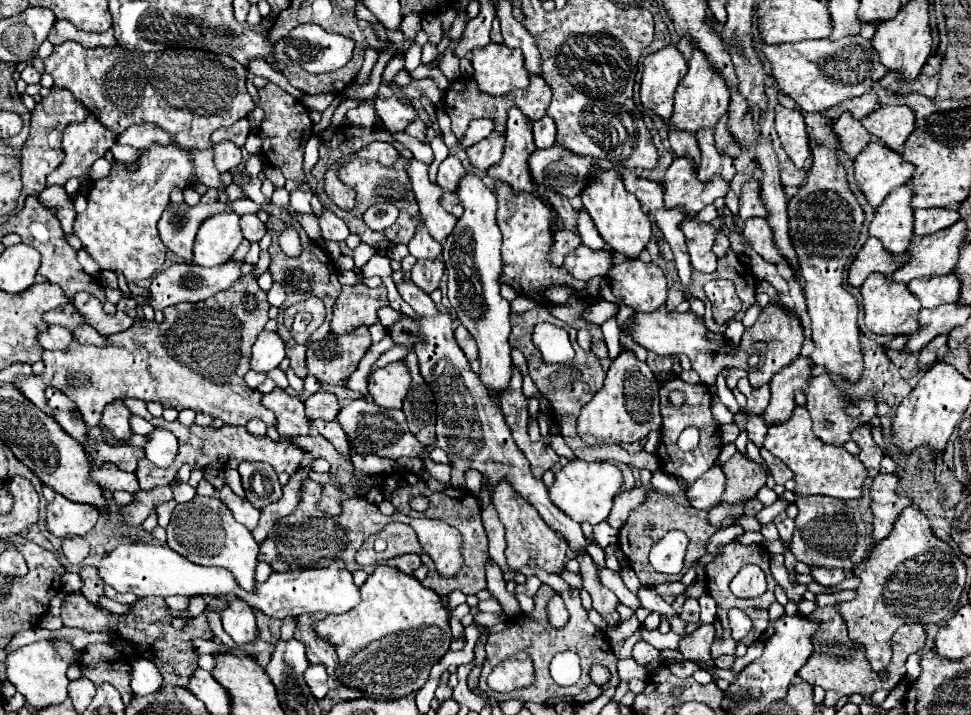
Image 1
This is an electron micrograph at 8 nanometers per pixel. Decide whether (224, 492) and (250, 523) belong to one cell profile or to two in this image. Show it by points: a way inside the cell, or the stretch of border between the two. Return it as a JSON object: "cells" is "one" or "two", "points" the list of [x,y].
{"cells":"one","points":[[238,508]]}

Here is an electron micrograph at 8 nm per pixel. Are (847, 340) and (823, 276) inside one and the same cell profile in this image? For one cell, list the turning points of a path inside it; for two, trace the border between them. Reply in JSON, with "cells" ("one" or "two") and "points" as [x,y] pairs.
{"cells":"one","points":[[824,308]]}

